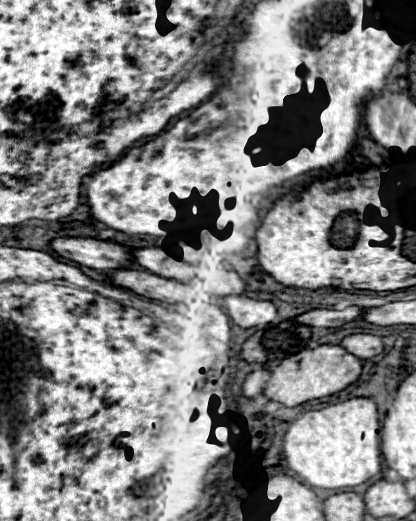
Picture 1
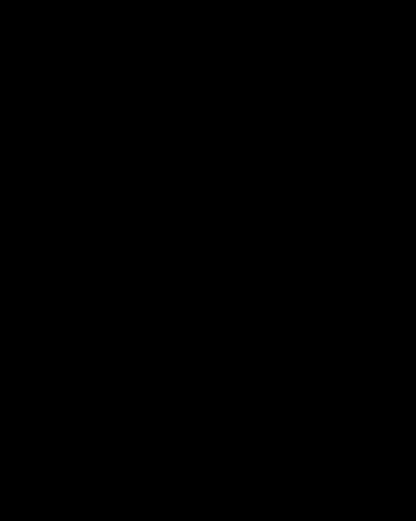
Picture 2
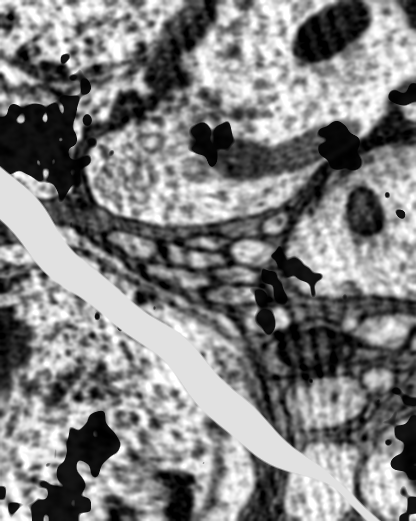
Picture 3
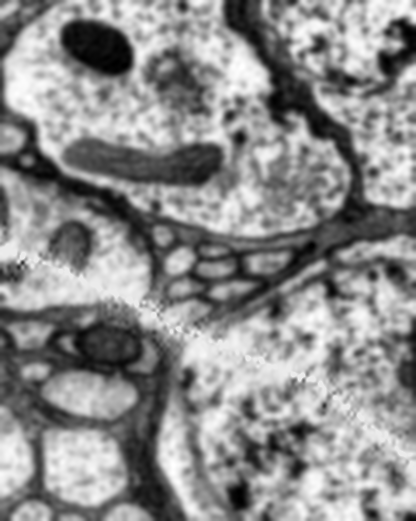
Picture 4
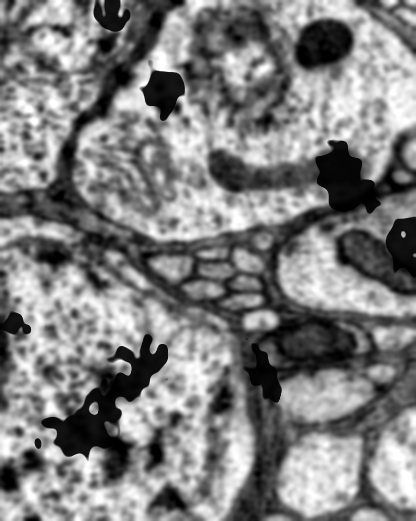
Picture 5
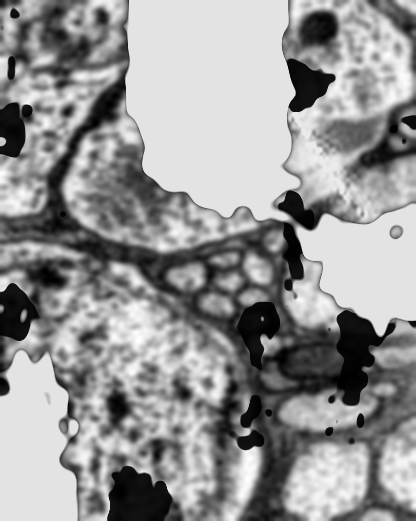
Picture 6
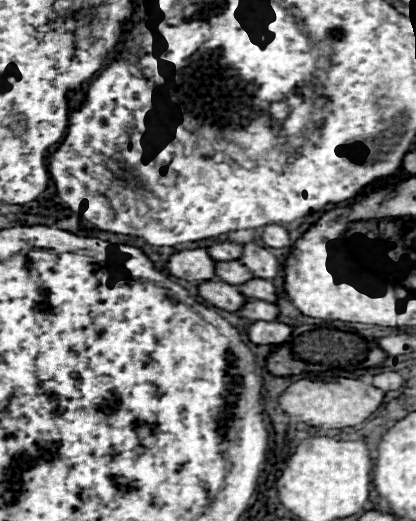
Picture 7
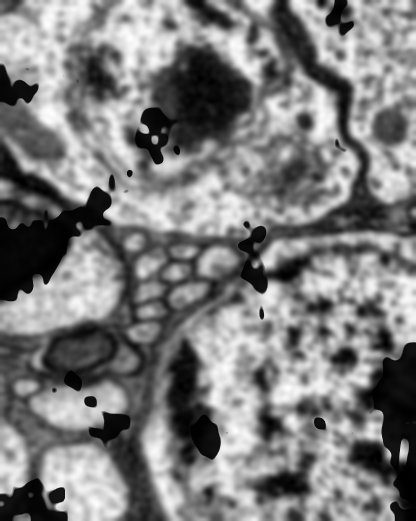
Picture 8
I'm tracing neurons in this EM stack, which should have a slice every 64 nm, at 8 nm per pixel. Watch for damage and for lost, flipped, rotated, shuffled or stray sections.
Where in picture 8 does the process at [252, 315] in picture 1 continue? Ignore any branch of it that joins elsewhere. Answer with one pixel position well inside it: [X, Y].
[147, 333]

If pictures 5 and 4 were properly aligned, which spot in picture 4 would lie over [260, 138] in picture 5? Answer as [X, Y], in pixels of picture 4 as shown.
[159, 134]

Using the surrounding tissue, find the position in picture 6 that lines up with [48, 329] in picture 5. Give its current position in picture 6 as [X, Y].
[54, 343]

